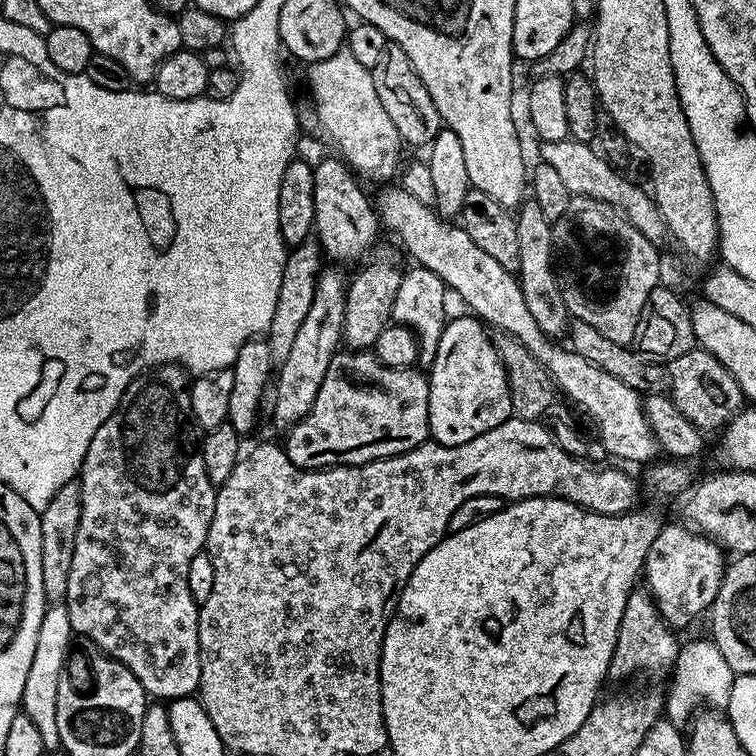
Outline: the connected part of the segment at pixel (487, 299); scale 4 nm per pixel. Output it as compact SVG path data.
M386 186L379 198L376 198L376 208L380 217L381 225L398 234L404 248L413 256L415 263L426 270L434 270L438 278L442 278L445 289L457 292L464 299L464 304L471 315L479 318L485 325L499 330L501 333L513 336L538 362L545 368L552 377L552 383L561 393L569 396L571 403L577 408L580 407L590 419L596 423L595 431L598 433L598 439L609 457L617 456L620 460L629 460L632 464L644 464L647 460L655 461L658 456L658 445L650 422L644 413L644 402L641 393L636 392L626 382L618 382L614 374L606 374L602 366L594 366L594 362L586 362L582 354L572 351L571 347L564 348L553 337L547 336L534 322L534 314L530 314L530 309L526 306L526 298L520 289L519 279L509 269L503 268L495 258L490 258L486 250L481 250L478 245L466 234L466 230L452 222L445 222L440 213L433 210L429 205L417 202L411 194L406 194L406 190L399 186Z

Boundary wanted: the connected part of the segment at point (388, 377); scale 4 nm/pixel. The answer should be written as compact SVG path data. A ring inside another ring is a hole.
M340 350L318 386L318 398L314 406L287 429L288 441L283 441L284 452L299 468L338 468L353 464L369 464L375 460L385 460L403 452L417 448L429 439L428 411L428 378L415 367L391 368L383 364L372 350Z

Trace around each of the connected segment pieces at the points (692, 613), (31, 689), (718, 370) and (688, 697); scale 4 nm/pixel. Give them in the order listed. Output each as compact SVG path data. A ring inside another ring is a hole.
M665 523L661 527L658 538L654 538L646 554L643 570L646 580L648 576L646 587L656 599L662 618L673 630L681 630L680 628L686 627L691 620L698 619L703 612L705 615L711 609L722 586L726 567L725 549L711 536L680 524Z
M52 602L42 614L42 626L38 626L38 646L34 646L34 662L30 662L30 674L26 674L26 686L22 690L23 715L38 726L45 749L60 748L58 738L58 682L62 678L64 663L74 644L74 633L70 626L70 614L63 602Z
M697 346L690 349L686 354L682 354L682 358L667 361L666 367L672 401L678 406L678 410L682 410L682 414L686 414L686 418L690 418L690 422L694 422L696 428L701 430L723 429L728 421L733 420L737 412L745 407L746 401L738 382L734 382L734 374L730 374L726 366L722 366L722 362L714 358L714 354L704 351L703 348Z
M704 638L685 643L678 654L674 675L670 680L672 689L669 690L668 696L666 692L667 719L677 726L687 725L697 709L703 705L700 704L703 700L708 703L705 705L713 709L727 709L733 679L734 674L730 666L726 666L726 658L722 658L718 646L712 643L711 639Z

